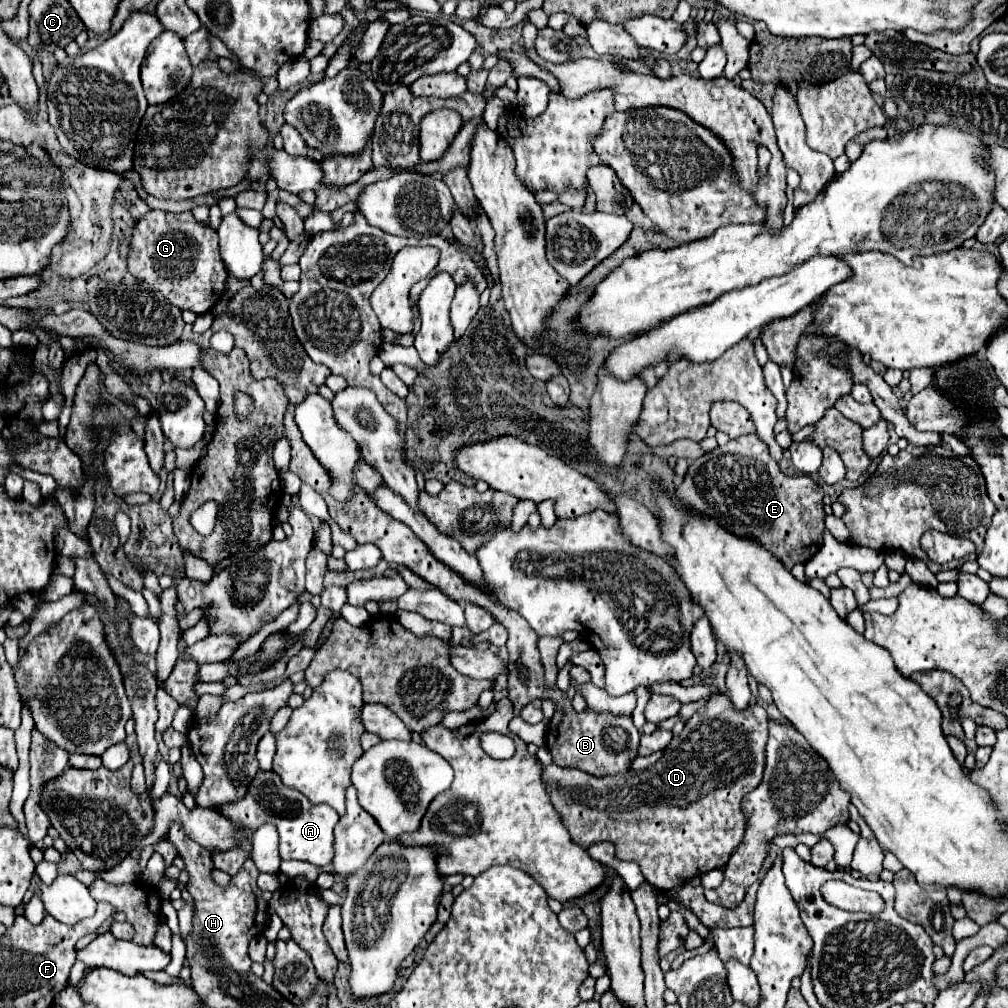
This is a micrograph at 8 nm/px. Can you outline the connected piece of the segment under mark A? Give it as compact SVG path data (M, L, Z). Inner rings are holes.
M259 772L255 776L255 780L251 782L247 796L239 802L221 806L219 812L223 816L227 816L231 822L235 822L237 826L247 828L249 832L259 828L259 824L273 822L279 828L283 860L301 860L301 862L309 862L317 868L333 862L333 856L335 856L333 828L339 820L337 812L327 804L313 806L303 794L283 786L281 778L275 772Z

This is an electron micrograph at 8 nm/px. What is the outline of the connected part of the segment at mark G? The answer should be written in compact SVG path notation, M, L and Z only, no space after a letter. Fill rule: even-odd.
M151 210L137 220L131 252L129 272L159 290L179 310L191 310L195 314L207 314L227 288L227 270L219 256L217 232L205 224L199 224L191 212L171 214L163 210Z

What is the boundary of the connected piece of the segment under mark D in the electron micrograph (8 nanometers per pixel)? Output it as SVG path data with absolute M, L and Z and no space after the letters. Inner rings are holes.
M717 694L685 722L683 732L673 736L663 756L641 772L593 776L583 770L551 764L545 766L543 778L553 806L563 814L563 822L577 844L589 848L591 844L611 842L615 846L615 858L637 862L645 880L653 888L667 892L699 874L723 868L729 854L743 840L745 814L741 814L741 800L761 782L767 722L769 716L761 704L747 708L747 712L735 712L727 694Z

